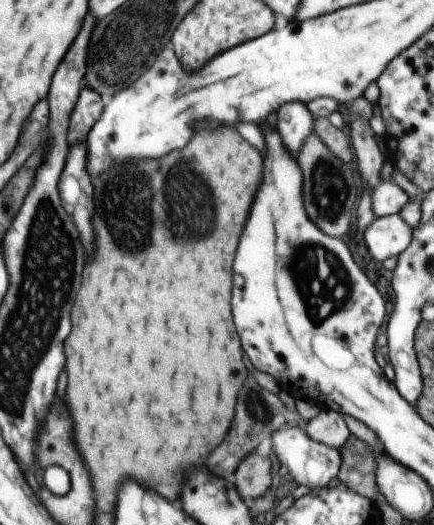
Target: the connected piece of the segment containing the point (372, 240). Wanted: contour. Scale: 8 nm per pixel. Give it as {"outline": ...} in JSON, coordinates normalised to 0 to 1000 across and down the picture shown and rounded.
{"outline":[[[901,408],[864,415],[839,436],[839,457],[855,490],[882,499],[933,478],[947,463],[949,444],[949,432],[919,408]]]}

